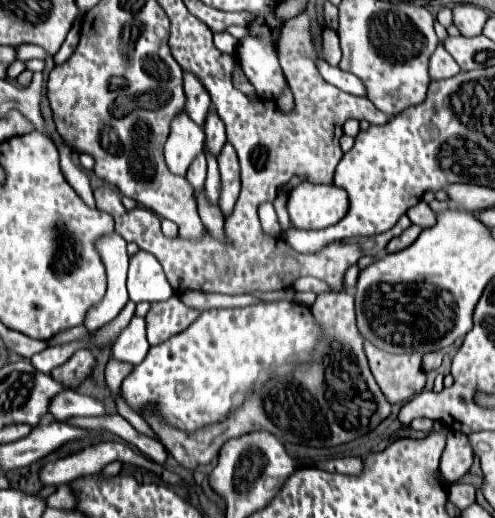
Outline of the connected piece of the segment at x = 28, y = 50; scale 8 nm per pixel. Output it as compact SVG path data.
M23 44L23 46L19 46L17 48L17 58L19 60L31 60L31 58L41 58L41 60L45 60L47 58L47 52L43 50L43 48L39 48L39 46L33 46L33 44Z

